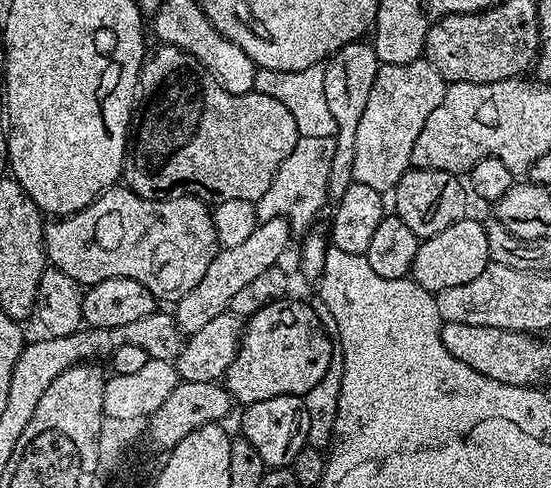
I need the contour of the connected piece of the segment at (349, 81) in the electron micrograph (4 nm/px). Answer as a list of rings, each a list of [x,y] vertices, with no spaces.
[[[364,39],[353,41],[343,46],[324,61],[323,94],[327,97],[327,106],[335,117],[337,127],[335,158],[331,158],[331,174],[327,178],[329,200],[337,201],[343,198],[343,190],[354,183],[353,159],[355,158],[355,134],[359,130],[359,121],[363,118],[363,109],[367,107],[367,97],[371,94],[371,86],[375,86],[375,74],[382,66],[372,43]]]

